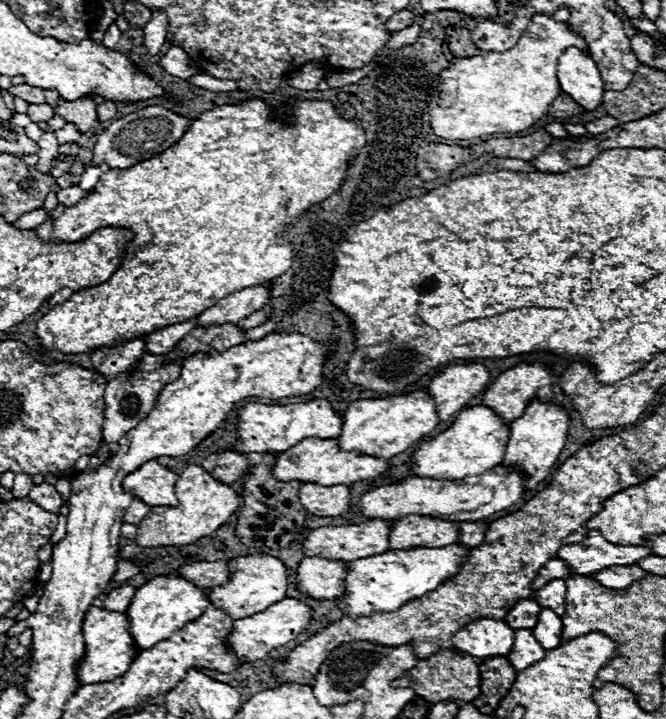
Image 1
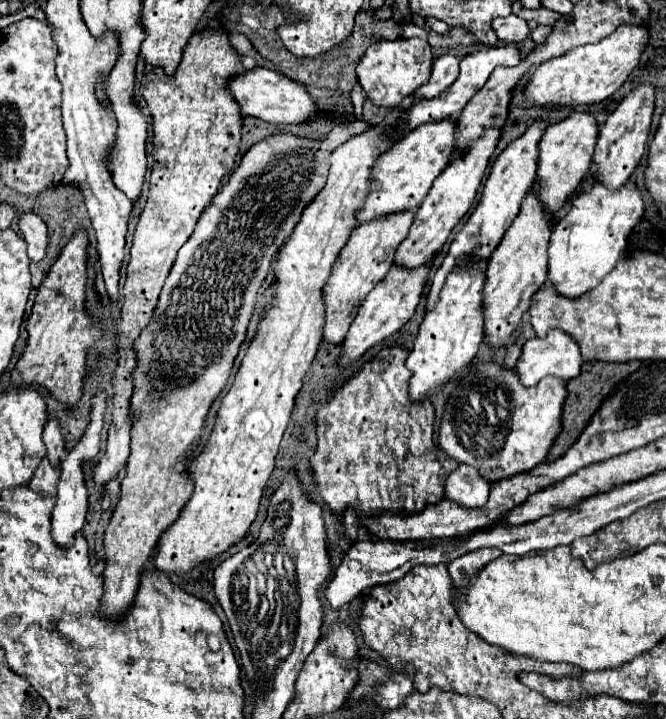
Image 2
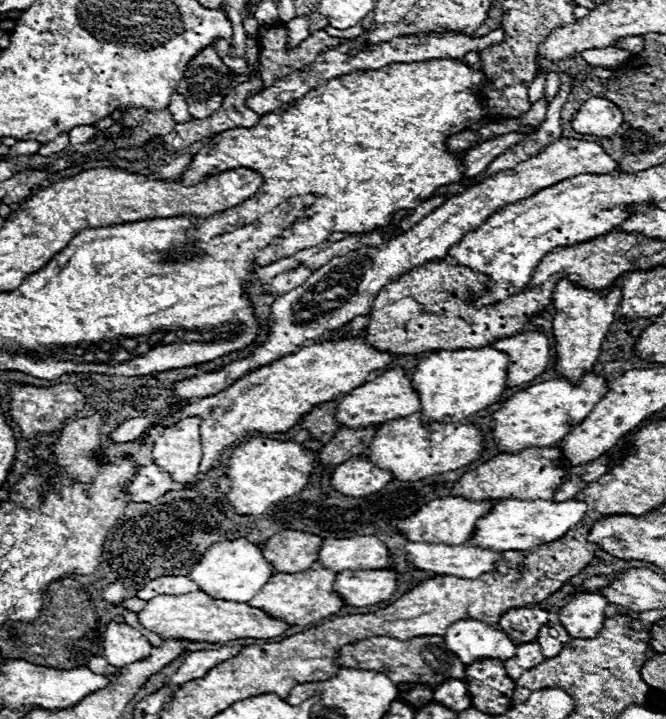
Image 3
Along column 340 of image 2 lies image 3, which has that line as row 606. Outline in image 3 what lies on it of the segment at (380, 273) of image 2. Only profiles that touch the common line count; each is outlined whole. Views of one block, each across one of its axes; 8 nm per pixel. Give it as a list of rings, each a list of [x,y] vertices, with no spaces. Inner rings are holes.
[[[312,568],[296,574],[274,574],[272,580],[268,580],[268,584],[264,584],[264,588],[260,588],[260,592],[248,604],[268,612],[268,616],[284,620],[286,624],[312,624],[336,614],[342,608],[342,600],[332,590],[334,578],[336,572],[328,572],[324,568]]]

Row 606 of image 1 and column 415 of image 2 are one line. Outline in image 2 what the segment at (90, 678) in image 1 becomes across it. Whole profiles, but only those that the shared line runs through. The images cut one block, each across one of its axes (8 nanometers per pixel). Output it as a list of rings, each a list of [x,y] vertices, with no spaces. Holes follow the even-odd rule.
[[[442,54],[434,60],[432,64],[432,76],[430,80],[418,88],[412,98],[418,98],[418,100],[432,100],[434,96],[440,96],[442,90],[450,88],[452,82],[458,78],[458,58],[454,54]]]

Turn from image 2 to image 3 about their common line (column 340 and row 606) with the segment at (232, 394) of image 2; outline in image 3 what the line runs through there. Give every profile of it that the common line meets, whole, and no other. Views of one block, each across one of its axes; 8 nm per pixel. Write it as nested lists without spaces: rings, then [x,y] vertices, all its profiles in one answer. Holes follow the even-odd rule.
[[[190,592],[190,594],[162,594],[146,602],[144,610],[136,614],[138,622],[158,634],[164,640],[188,640],[188,642],[228,642],[228,640],[238,640],[238,638],[274,638],[280,636],[284,630],[288,630],[288,624],[282,624],[280,620],[274,620],[266,616],[258,608],[250,608],[248,604],[238,604],[238,602],[226,602],[226,600],[216,600],[210,598],[204,592]]]

